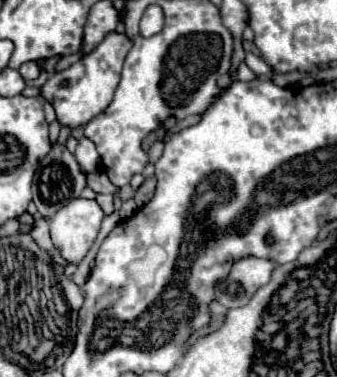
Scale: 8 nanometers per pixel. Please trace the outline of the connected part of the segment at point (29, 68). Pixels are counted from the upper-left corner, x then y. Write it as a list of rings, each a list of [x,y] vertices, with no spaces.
[[[23,63],[23,67],[19,69],[19,73],[21,73],[21,77],[23,77],[25,81],[33,81],[33,79],[39,77],[41,67],[39,67],[37,63]]]

